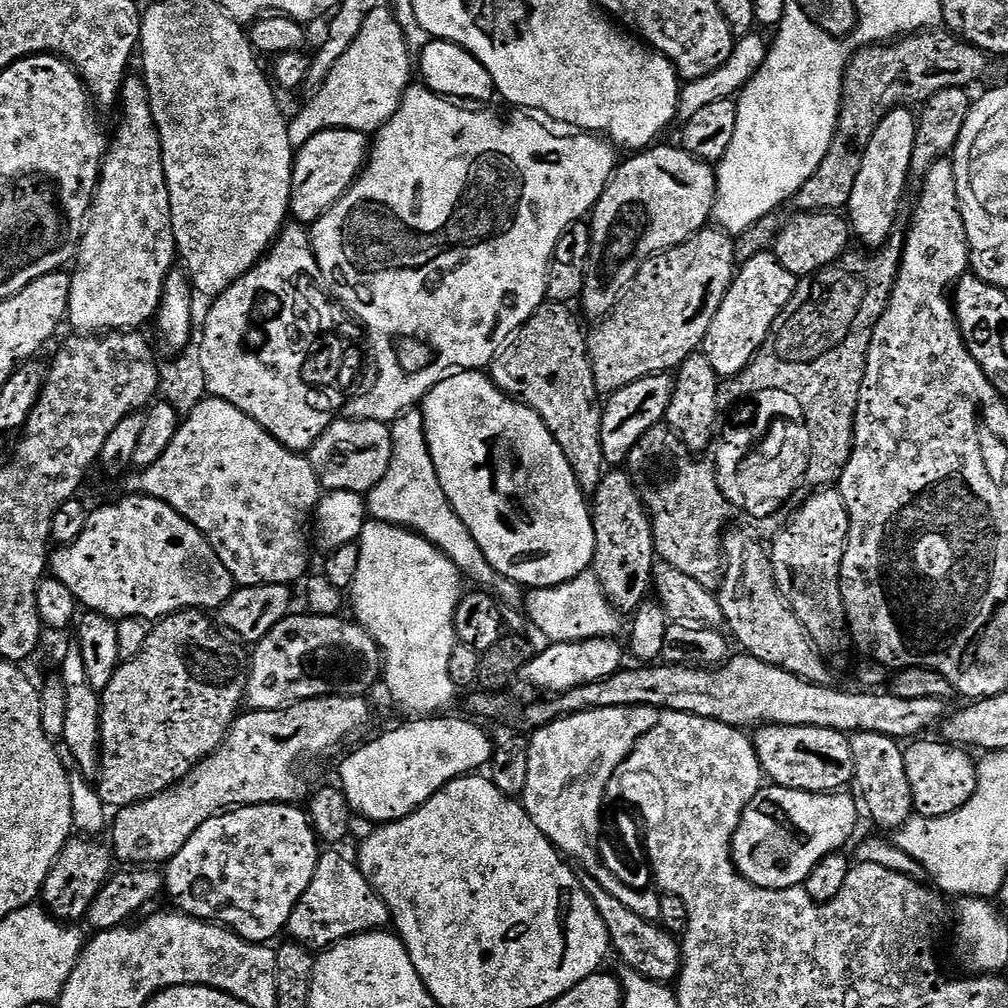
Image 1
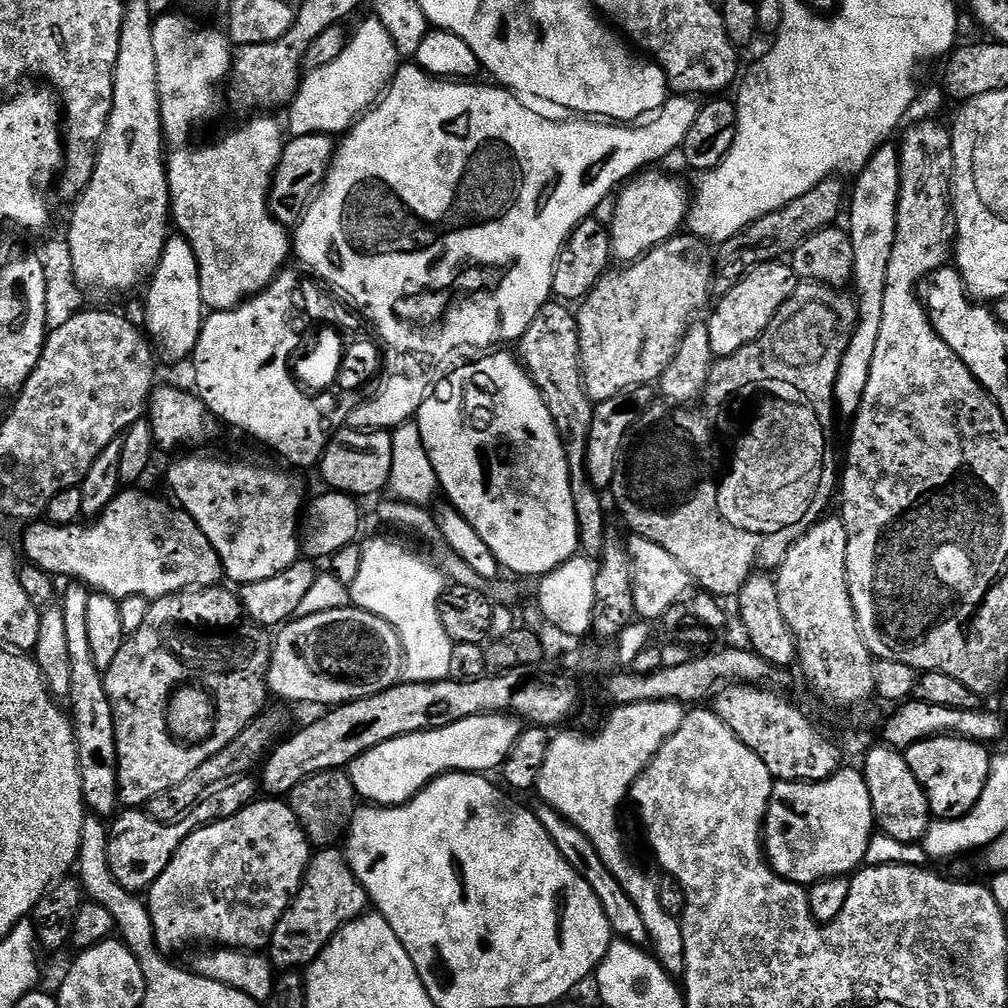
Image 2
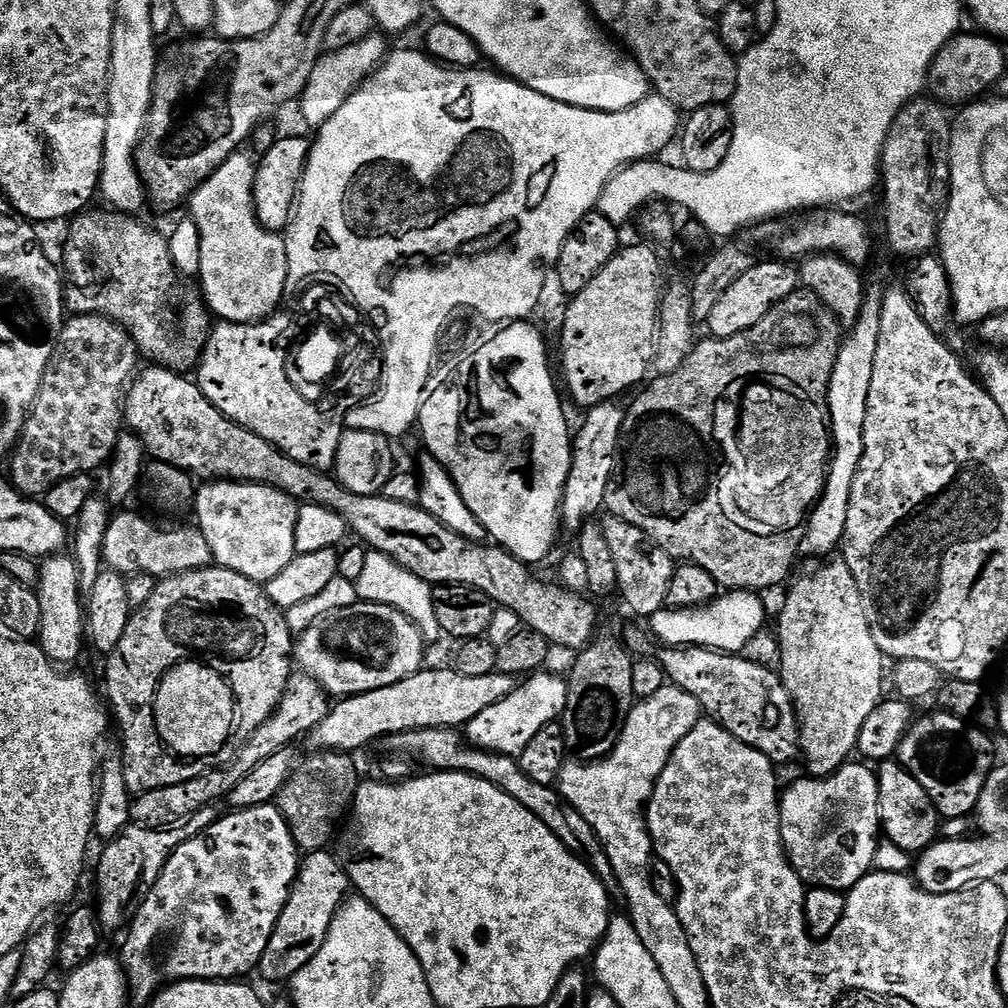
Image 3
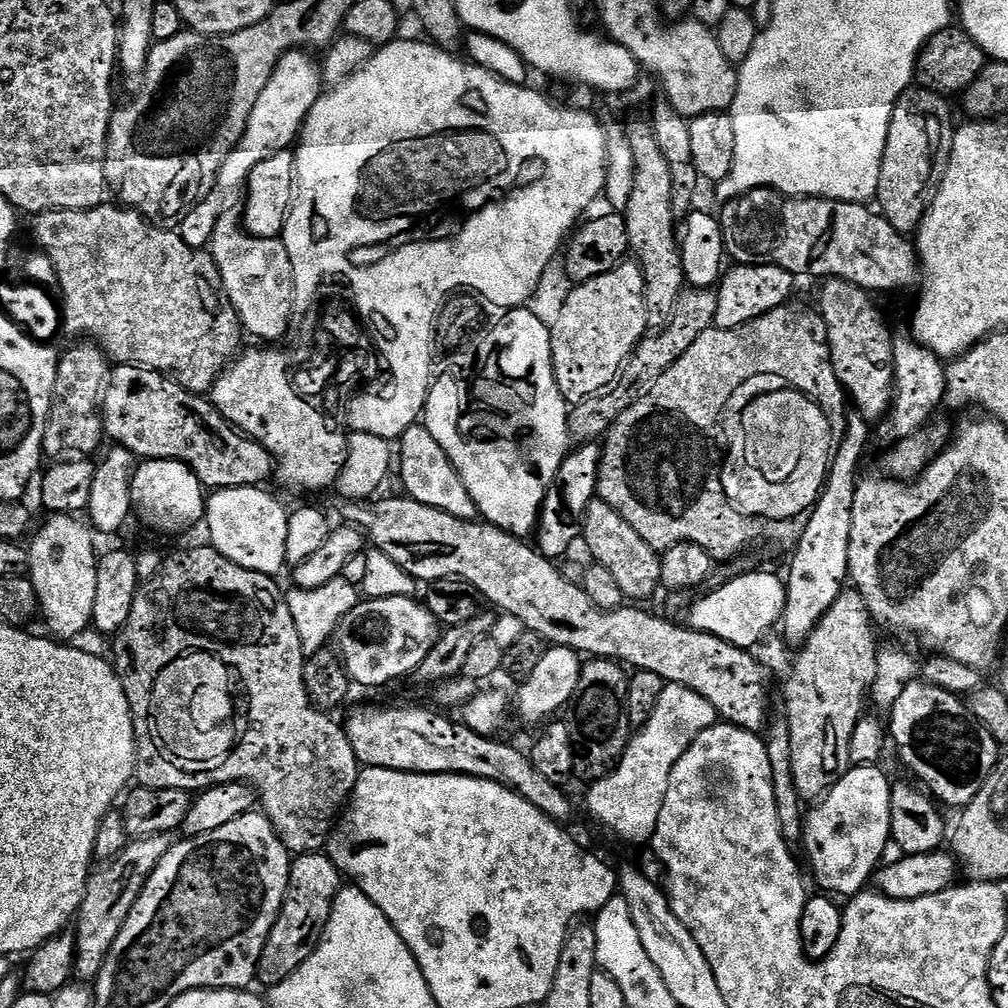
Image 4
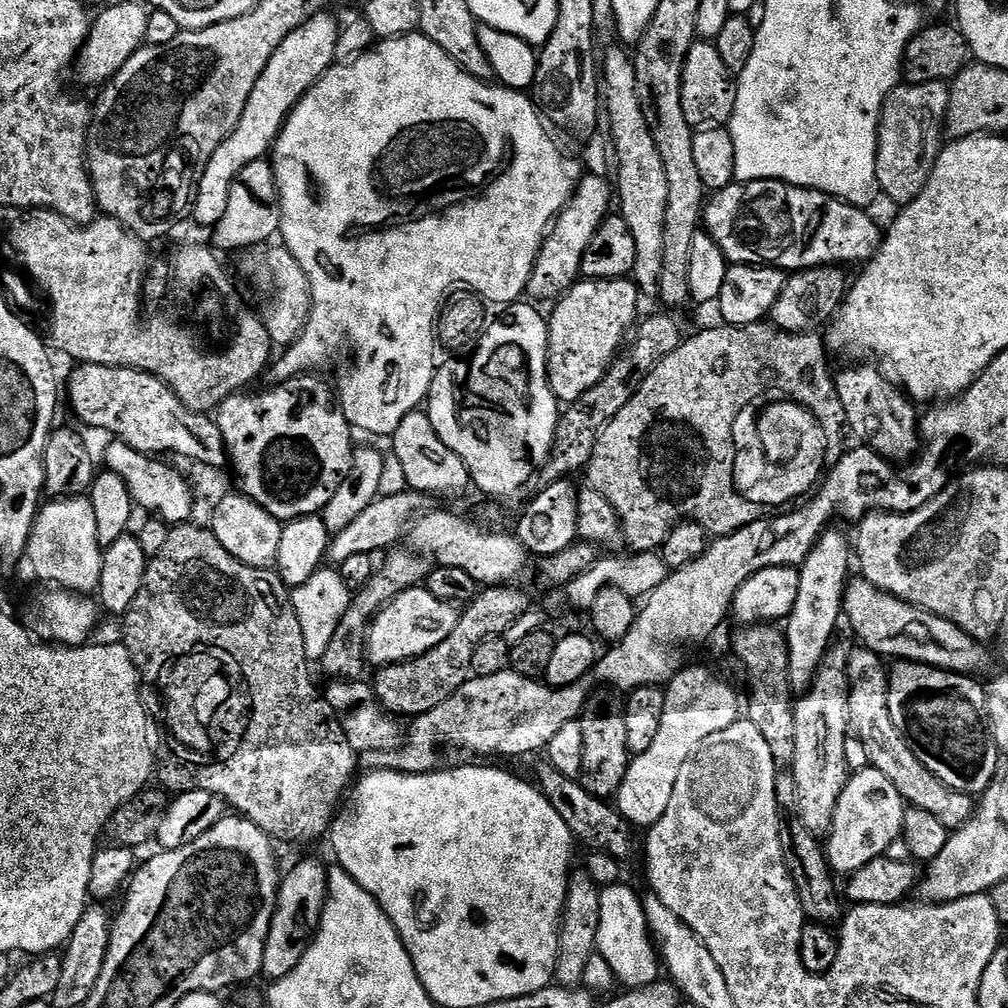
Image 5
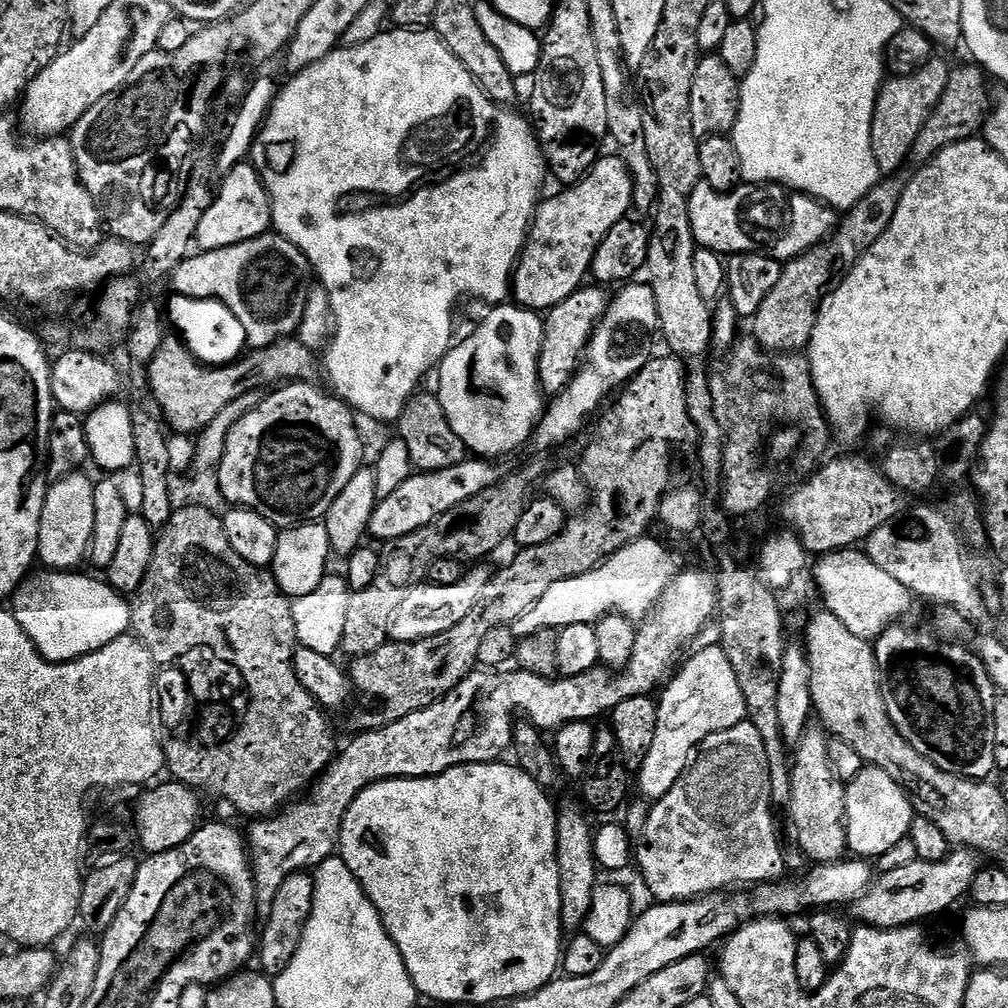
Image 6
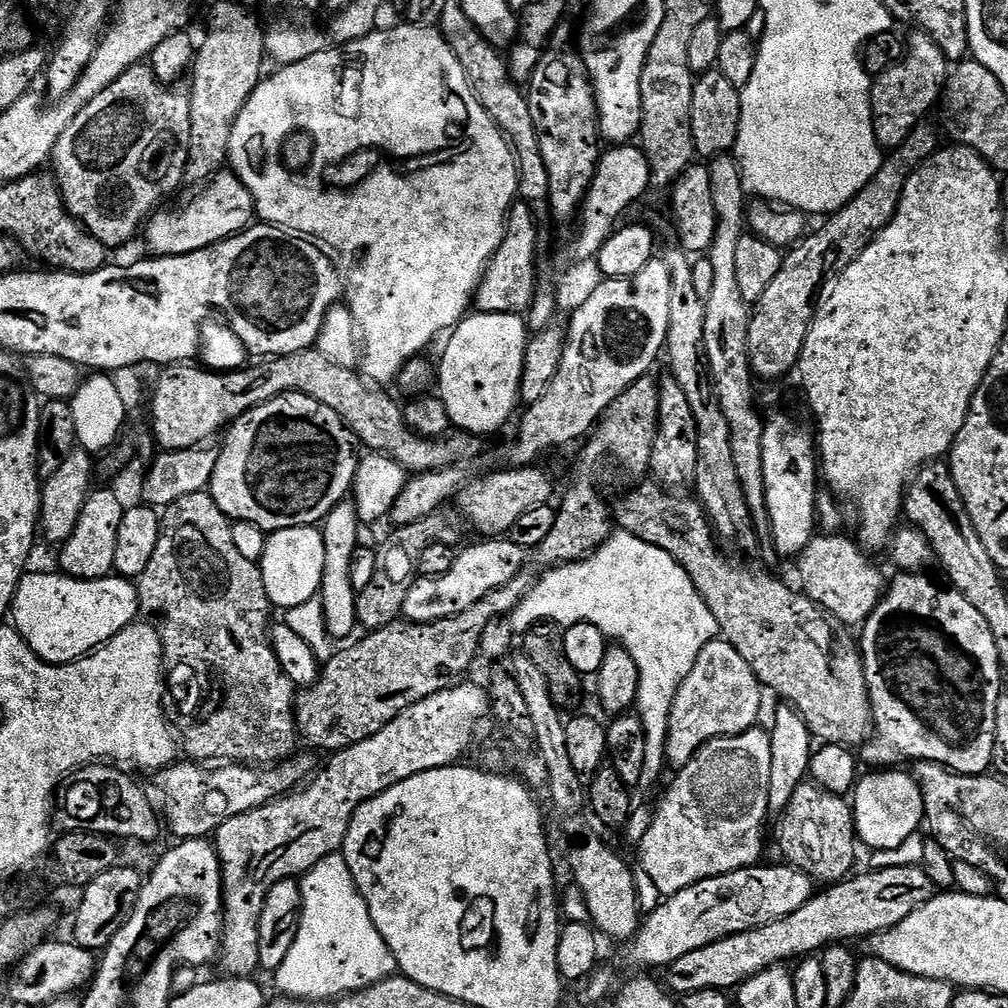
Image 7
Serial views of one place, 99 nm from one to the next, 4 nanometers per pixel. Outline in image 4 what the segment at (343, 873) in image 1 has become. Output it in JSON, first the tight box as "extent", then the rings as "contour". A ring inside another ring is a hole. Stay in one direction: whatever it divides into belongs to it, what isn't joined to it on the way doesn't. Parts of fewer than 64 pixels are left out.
{"extent":[256,852,342,989],"contour":[[[311,852],[293,859],[284,905],[280,907],[280,913],[270,930],[268,941],[262,950],[262,958],[256,967],[256,980],[264,983],[265,989],[290,978],[290,974],[294,974],[294,970],[298,970],[298,966],[302,966],[302,962],[306,962],[306,958],[314,954],[330,918],[334,898],[340,893],[341,887],[342,874],[324,852]]]}

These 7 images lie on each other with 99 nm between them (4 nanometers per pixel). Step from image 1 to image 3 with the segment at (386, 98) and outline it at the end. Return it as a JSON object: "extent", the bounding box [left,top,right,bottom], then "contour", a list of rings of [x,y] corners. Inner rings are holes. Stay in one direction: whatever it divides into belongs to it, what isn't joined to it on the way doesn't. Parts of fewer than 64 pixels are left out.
{"extent":[298,34,390,130],"contour":[[[374,34],[370,38],[362,38],[362,42],[354,42],[354,46],[346,46],[346,50],[334,50],[324,52],[320,60],[314,66],[314,74],[310,74],[310,82],[306,82],[304,93],[300,95],[298,107],[300,116],[312,127],[319,130],[352,95],[364,87],[367,80],[375,74],[377,68],[384,63],[389,55],[390,47],[383,35]]]}

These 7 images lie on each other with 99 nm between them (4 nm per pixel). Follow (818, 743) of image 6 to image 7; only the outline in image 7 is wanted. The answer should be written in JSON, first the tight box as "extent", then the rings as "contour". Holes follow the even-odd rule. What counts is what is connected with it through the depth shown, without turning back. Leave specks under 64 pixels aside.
{"extent":[779,782,858,886],"contour":[[[806,782],[798,786],[798,790],[794,790],[794,798],[790,798],[779,820],[780,852],[784,855],[781,857],[793,868],[806,873],[814,882],[820,883],[821,880],[821,885],[824,886],[831,886],[845,879],[853,871],[851,868],[856,864],[856,848],[858,849],[856,818],[853,805],[845,797],[830,794],[815,782]]]}

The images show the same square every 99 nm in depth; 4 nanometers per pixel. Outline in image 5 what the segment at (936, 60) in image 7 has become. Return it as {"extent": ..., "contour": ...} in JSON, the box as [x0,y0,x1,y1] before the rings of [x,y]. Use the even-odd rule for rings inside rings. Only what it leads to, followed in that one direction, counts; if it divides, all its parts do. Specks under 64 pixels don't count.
{"extent":[876,81,948,206],"contour":[[[945,81],[925,84],[901,83],[886,98],[880,115],[880,125],[876,131],[876,182],[881,193],[884,192],[896,203],[903,206],[911,202],[924,188],[924,183],[932,175],[932,168],[940,156],[942,139],[946,129],[944,115],[948,113],[948,84]]]}

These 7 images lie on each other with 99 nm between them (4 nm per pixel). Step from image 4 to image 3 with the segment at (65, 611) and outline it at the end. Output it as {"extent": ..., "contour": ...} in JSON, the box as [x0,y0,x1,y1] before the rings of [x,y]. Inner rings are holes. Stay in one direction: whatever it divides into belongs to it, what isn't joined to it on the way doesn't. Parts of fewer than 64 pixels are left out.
{"extent":[40,554,86,666],"contour":[[[57,554],[47,557],[40,564],[40,649],[48,659],[57,666],[72,664],[80,656],[84,644],[86,648],[86,608],[82,603],[78,586],[78,570],[76,561],[71,555]]]}

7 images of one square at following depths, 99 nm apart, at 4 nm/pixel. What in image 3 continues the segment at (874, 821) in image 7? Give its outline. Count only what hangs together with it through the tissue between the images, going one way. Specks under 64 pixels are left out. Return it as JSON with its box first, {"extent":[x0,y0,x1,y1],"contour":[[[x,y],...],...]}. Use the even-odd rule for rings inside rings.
{"extent":[780,762,882,892],"contour":[[[849,762],[831,776],[807,778],[808,780],[798,781],[785,792],[783,789],[780,796],[780,833],[784,853],[805,885],[844,892],[851,890],[863,876],[873,871],[874,854],[882,839],[878,814],[878,782],[875,771],[867,763],[859,763]]]}

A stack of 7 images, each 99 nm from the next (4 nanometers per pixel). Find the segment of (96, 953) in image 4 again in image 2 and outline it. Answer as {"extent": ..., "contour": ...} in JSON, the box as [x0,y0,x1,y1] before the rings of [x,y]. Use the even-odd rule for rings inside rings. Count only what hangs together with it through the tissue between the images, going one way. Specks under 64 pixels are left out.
{"extent":[108,778,257,893],"contour":[[[241,778],[217,788],[213,795],[207,796],[198,806],[194,806],[179,824],[158,822],[144,810],[121,811],[111,821],[108,829],[109,866],[114,878],[128,892],[143,893],[151,888],[153,882],[166,870],[166,866],[172,861],[190,830],[238,814],[246,805],[253,803],[257,796],[257,781],[252,778]]]}

